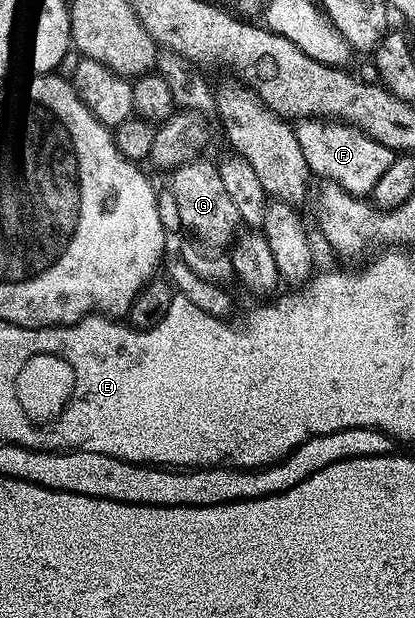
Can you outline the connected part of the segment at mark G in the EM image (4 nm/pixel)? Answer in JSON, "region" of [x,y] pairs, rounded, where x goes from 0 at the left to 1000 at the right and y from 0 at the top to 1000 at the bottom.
{"region":[[[475,259],[419,277],[412,311],[439,362],[499,396],[492,400],[542,405],[569,390],[586,361],[571,330],[533,290],[525,267],[489,261]]]}

